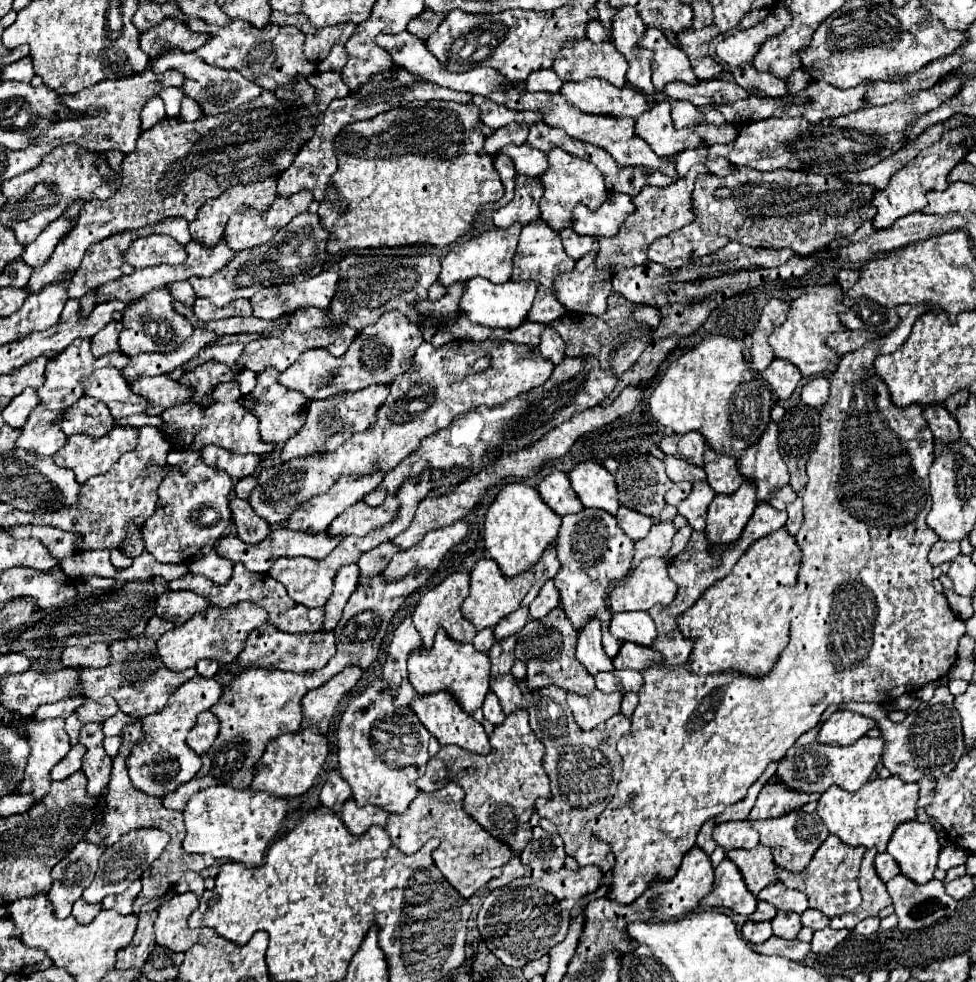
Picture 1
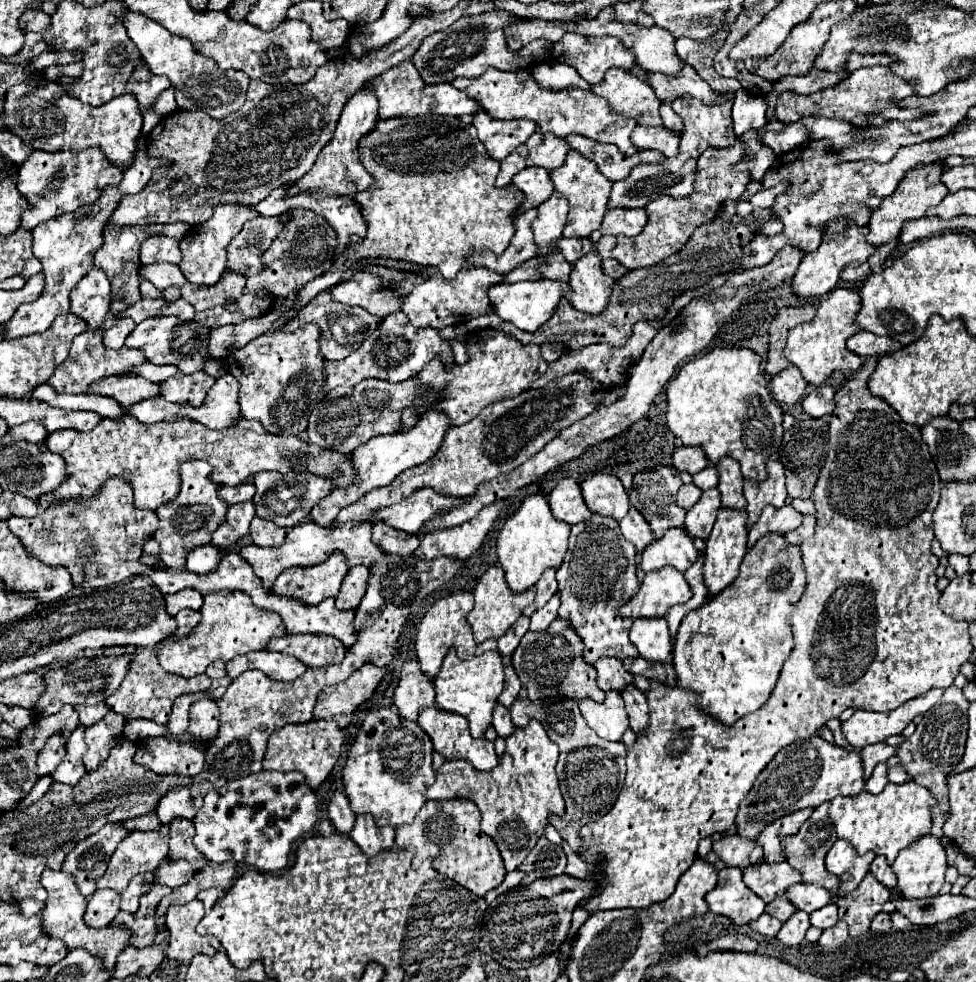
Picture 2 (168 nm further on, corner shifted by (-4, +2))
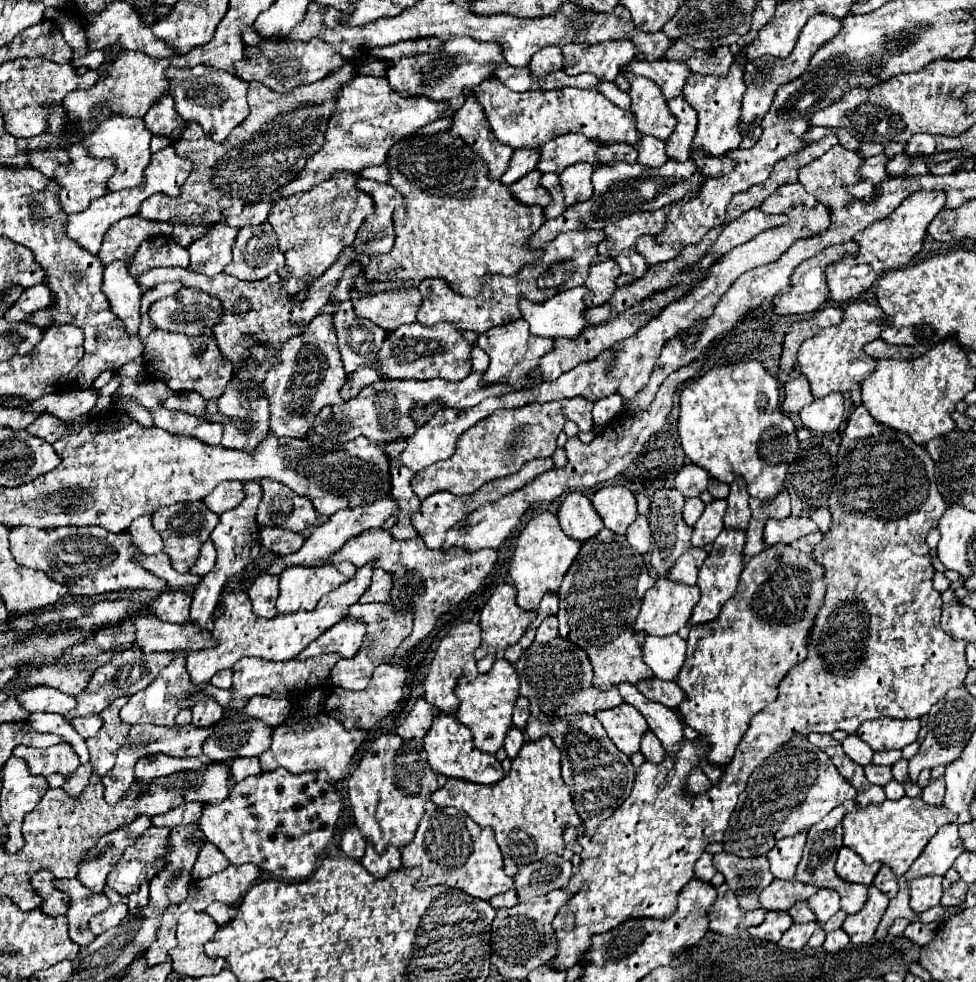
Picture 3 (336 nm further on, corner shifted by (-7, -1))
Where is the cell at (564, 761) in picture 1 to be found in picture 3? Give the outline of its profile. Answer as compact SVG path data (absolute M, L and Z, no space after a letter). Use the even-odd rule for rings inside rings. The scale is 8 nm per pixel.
M539 715L539 717L531 717L527 723L527 737L531 741L541 739L543 735L549 735L553 739L553 743L561 749L561 767L563 767L563 781L567 783L567 787L571 789L573 795L573 805L579 813L579 817L583 819L583 833L593 833L597 831L597 827L609 819L615 809L629 797L629 791L633 787L635 781L635 767L631 763L631 759L627 755L623 755L613 741L607 737L603 725L593 717L593 715L567 715L563 719L559 717L547 717L547 715Z

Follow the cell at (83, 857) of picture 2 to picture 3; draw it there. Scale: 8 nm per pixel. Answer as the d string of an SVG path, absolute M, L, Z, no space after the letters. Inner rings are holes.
M141 815L135 819L133 825L121 827L121 829L105 835L105 839L101 839L101 843L97 843L97 847L93 847L93 851L89 851L89 863L85 863L85 867L81 867L79 881L93 891L103 891L107 875L113 871L117 861L123 857L125 849L135 845L137 839L149 827L151 827L151 819Z

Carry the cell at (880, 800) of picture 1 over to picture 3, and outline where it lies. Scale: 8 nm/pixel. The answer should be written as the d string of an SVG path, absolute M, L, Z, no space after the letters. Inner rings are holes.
M903 797L899 801L885 801L881 805L867 805L855 809L845 815L843 819L843 845L861 855L865 863L881 861L893 869L897 877L909 871L917 855L925 849L925 843L937 833L939 827L955 821L957 815L947 807L929 805L923 799Z

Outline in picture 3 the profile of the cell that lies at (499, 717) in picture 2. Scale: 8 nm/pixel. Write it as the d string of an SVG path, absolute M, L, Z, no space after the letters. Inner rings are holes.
M513 727L509 731L507 739L505 739L505 751L507 751L507 755L509 755L511 761L517 757L517 753L519 753L519 749L521 749L523 743L525 743L525 735L517 727Z

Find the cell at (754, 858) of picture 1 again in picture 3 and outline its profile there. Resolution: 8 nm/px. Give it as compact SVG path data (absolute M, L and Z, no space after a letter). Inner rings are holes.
M775 879L769 887L765 887L765 891L759 893L759 901L761 901L763 909L767 909L767 911L769 909L771 911L787 911L795 903L807 901L815 891L817 891L815 885L805 885L797 879L793 879L793 881Z

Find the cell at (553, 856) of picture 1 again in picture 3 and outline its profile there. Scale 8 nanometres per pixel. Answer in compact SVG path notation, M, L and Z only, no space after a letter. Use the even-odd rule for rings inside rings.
M545 855L541 861L521 867L513 875L519 901L529 901L555 889L565 889L571 877L571 863L559 855Z

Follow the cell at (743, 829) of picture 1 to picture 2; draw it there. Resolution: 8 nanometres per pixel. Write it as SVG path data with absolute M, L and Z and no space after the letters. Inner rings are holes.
M724 834L714 842L712 850L724 860L726 866L746 868L746 864L754 864L762 860L762 846L756 840L742 838L740 834Z

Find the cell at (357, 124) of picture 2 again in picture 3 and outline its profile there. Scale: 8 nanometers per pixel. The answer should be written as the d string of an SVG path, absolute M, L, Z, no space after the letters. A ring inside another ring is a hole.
M333 175L333 179L317 185L309 195L273 203L267 221L279 235L279 249L285 255L285 267L279 271L281 277L315 279L323 275L337 255L353 243L359 225L369 213L373 213L373 201L369 195L355 189L357 179L357 175Z

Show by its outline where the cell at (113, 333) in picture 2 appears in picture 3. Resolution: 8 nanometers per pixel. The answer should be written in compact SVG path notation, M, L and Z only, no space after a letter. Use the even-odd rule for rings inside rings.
M113 261L105 265L103 293L107 295L109 301L125 301L121 309L119 307L115 309L115 315L121 317L129 335L137 335L137 329L141 323L141 287L137 285L137 279L129 275L123 261Z

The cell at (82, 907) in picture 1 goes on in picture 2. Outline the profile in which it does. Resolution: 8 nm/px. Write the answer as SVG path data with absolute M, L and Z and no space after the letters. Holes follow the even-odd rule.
M96 890L90 900L84 914L84 920L92 928L102 928L114 920L114 916L120 912L118 908L120 894L110 890Z

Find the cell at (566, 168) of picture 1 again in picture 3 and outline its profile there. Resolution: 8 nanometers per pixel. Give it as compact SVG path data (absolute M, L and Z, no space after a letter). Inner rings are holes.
M577 163L573 167L567 167L559 177L561 177L561 187L565 191L565 207L571 207L575 203L581 203L593 195L593 185L591 185L591 175L593 167L589 163Z

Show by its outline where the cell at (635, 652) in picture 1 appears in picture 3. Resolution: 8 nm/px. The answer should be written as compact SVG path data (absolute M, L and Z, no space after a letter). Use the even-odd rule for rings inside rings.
M645 679L637 685L637 689L651 701L661 703L669 709L677 709L679 703L685 699L685 693L679 689L677 683L665 683L663 679Z

